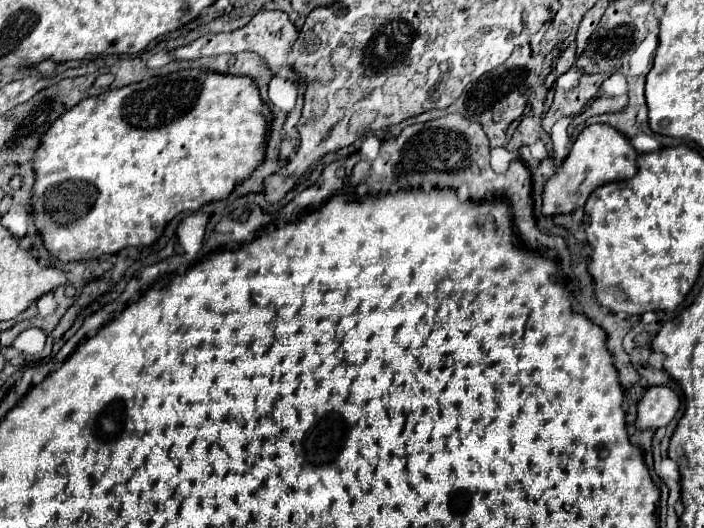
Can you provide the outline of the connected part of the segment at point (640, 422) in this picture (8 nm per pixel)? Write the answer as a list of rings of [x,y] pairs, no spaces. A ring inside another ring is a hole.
[[[653,386],[649,388],[637,404],[637,430],[657,430],[667,426],[677,410],[679,410],[679,396],[669,386]]]

